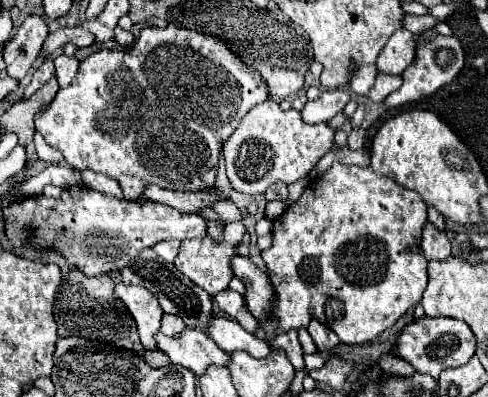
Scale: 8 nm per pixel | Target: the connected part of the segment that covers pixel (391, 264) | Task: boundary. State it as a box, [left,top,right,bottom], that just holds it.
[261,163,427,345]

